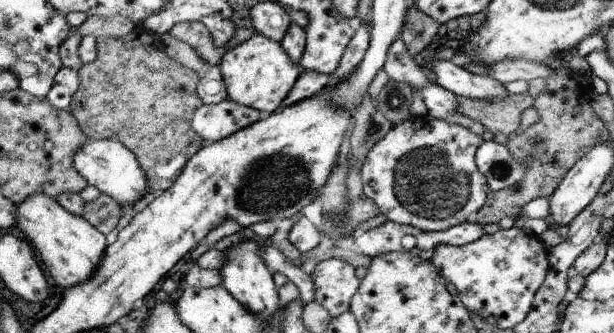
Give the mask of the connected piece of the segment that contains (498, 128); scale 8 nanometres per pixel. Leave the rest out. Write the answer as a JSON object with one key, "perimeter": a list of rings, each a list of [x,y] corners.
{"perimeter":[[[529,93],[511,94],[500,102],[458,96],[458,110],[475,121],[479,120],[479,123],[482,123],[483,127],[489,129],[493,135],[512,134],[519,127],[521,113],[533,105],[534,100]]]}

